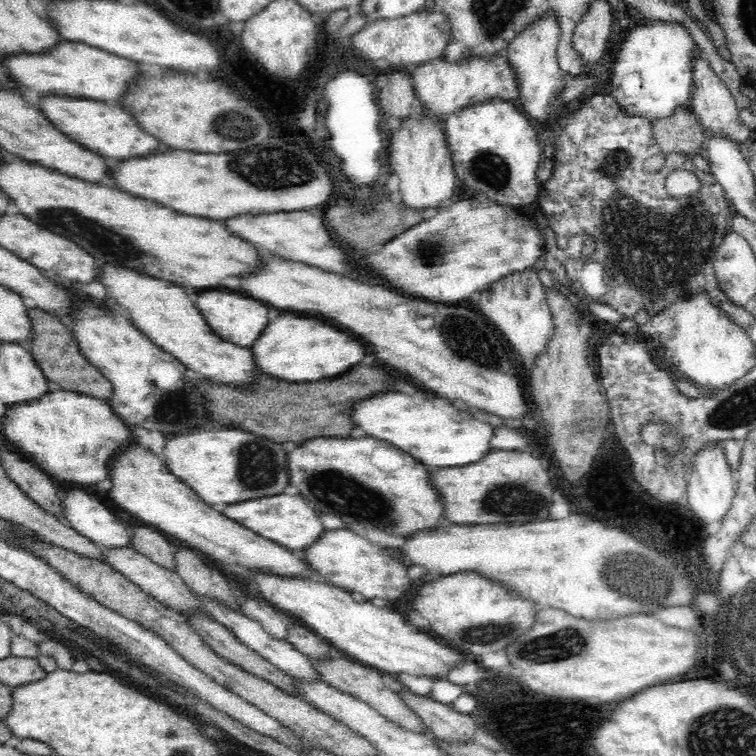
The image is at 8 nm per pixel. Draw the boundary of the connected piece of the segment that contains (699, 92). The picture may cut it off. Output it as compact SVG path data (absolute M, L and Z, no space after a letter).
M705 58L698 59L695 62L694 84L694 92L691 96L689 107L698 117L698 122L702 125L704 134L708 137L730 139L736 147L740 148L750 138L752 130L748 129L740 120L740 110L736 107L736 102L730 90L724 85L718 75L712 71Z

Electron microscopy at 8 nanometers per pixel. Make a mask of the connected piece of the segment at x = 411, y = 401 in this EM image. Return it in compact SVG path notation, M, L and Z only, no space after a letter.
M390 391L373 396L358 403L353 420L369 437L392 443L394 447L420 458L424 464L432 466L464 466L485 459L496 450L490 446L494 436L494 426L490 422L480 422L472 414L464 412L464 406L452 406L444 398L434 398L432 394L410 394Z

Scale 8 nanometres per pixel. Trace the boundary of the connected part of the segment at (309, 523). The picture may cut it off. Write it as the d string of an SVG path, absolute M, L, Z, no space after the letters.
M278 494L278 496L264 496L264 498L247 500L229 505L223 513L249 526L254 532L271 538L292 550L307 549L327 531L320 518L321 512L312 508L309 500L306 500L306 496L302 496L302 494Z

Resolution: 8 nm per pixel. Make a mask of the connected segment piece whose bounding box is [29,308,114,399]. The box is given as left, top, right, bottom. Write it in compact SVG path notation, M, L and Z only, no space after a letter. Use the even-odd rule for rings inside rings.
M31 308L29 313L35 330L30 349L55 387L98 399L109 399L114 394L114 385L81 351L75 332L68 325L68 321L39 308Z

